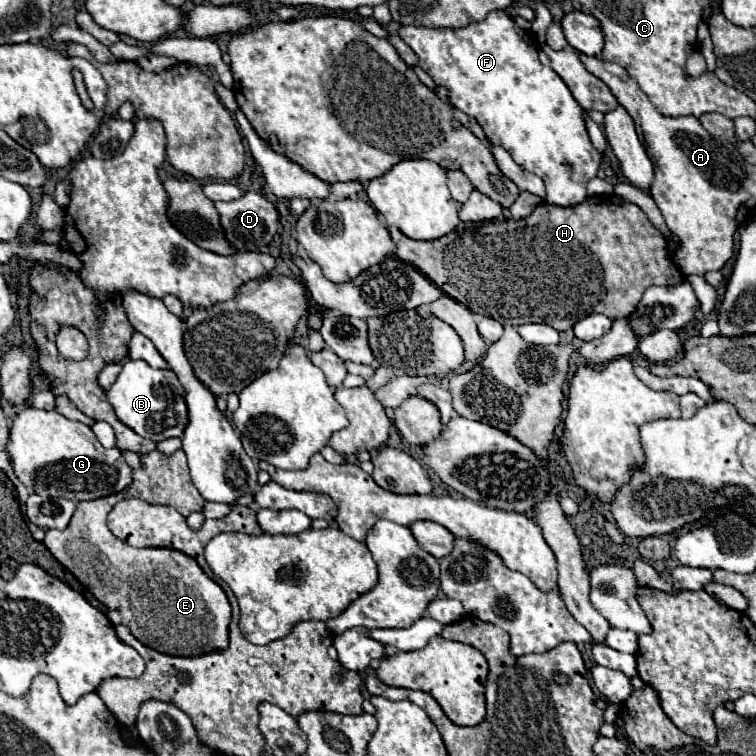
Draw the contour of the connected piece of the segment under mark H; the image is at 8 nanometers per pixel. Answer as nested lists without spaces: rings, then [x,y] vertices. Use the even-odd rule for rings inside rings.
[[[586,200],[568,208],[542,202],[522,222],[512,218],[476,222],[474,226],[454,230],[448,236],[428,242],[412,240],[394,226],[390,226],[390,234],[396,244],[396,256],[400,250],[400,260],[416,266],[444,294],[458,300],[472,312],[482,316],[490,314],[504,326],[542,322],[564,332],[592,312],[604,314],[612,320],[626,318],[636,310],[636,304],[648,286],[682,282],[682,272],[674,266],[660,230],[652,226],[648,216],[636,204],[626,200]]]

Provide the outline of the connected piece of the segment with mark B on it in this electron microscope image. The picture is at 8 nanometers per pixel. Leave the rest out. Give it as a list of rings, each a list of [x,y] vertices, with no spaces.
[[[126,360],[120,376],[108,390],[108,402],[118,420],[130,426],[136,434],[154,442],[162,442],[172,436],[180,438],[184,434],[184,428],[188,426],[188,406],[184,396],[184,386],[170,368],[156,370],[144,360]]]

